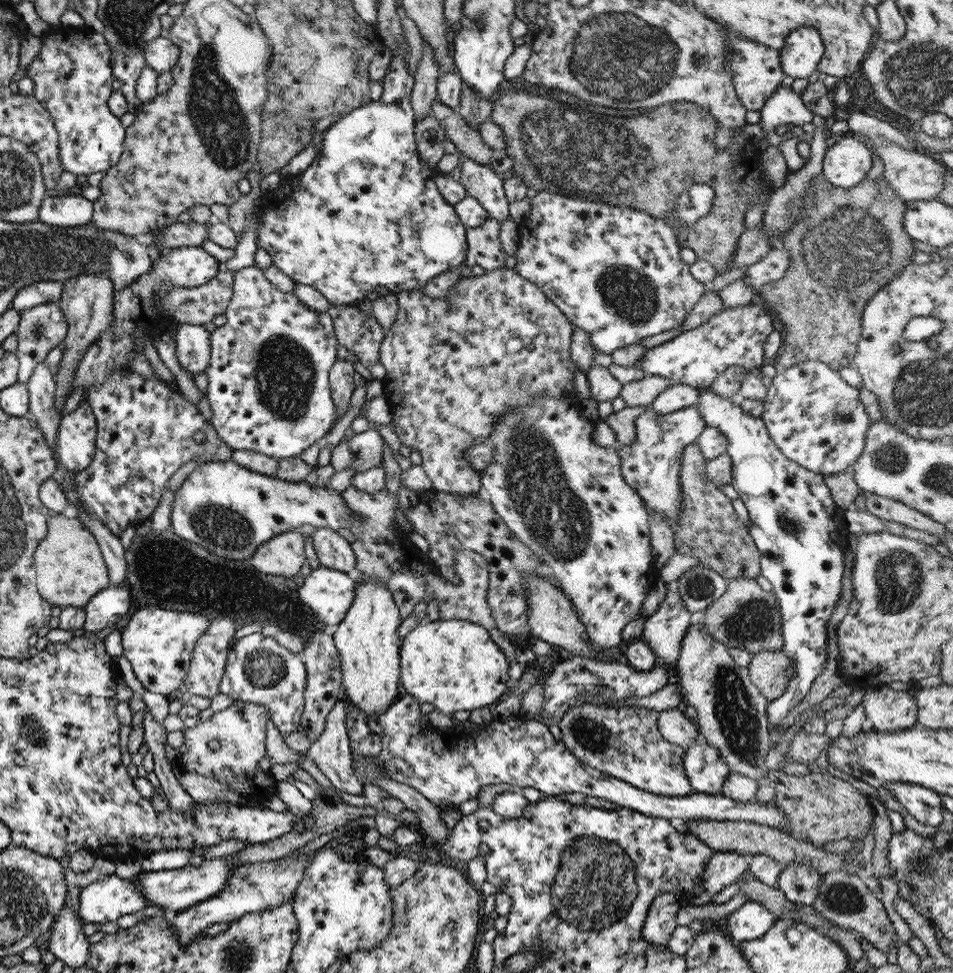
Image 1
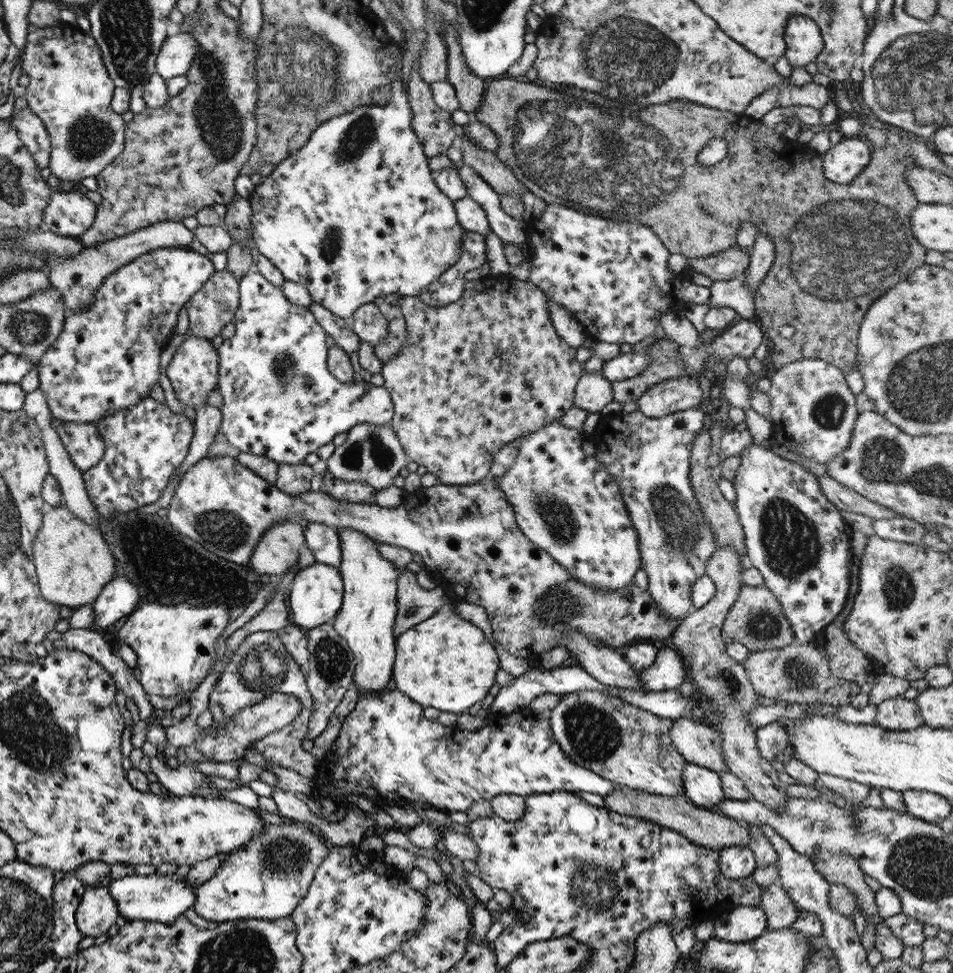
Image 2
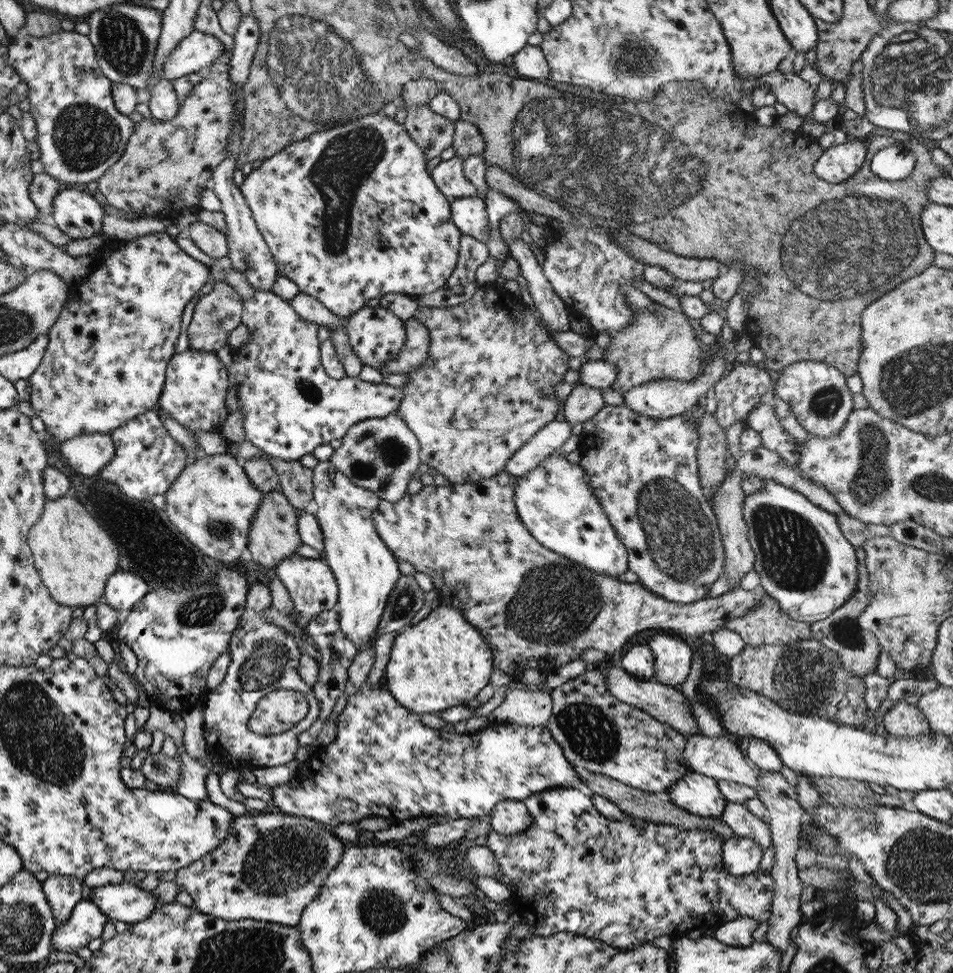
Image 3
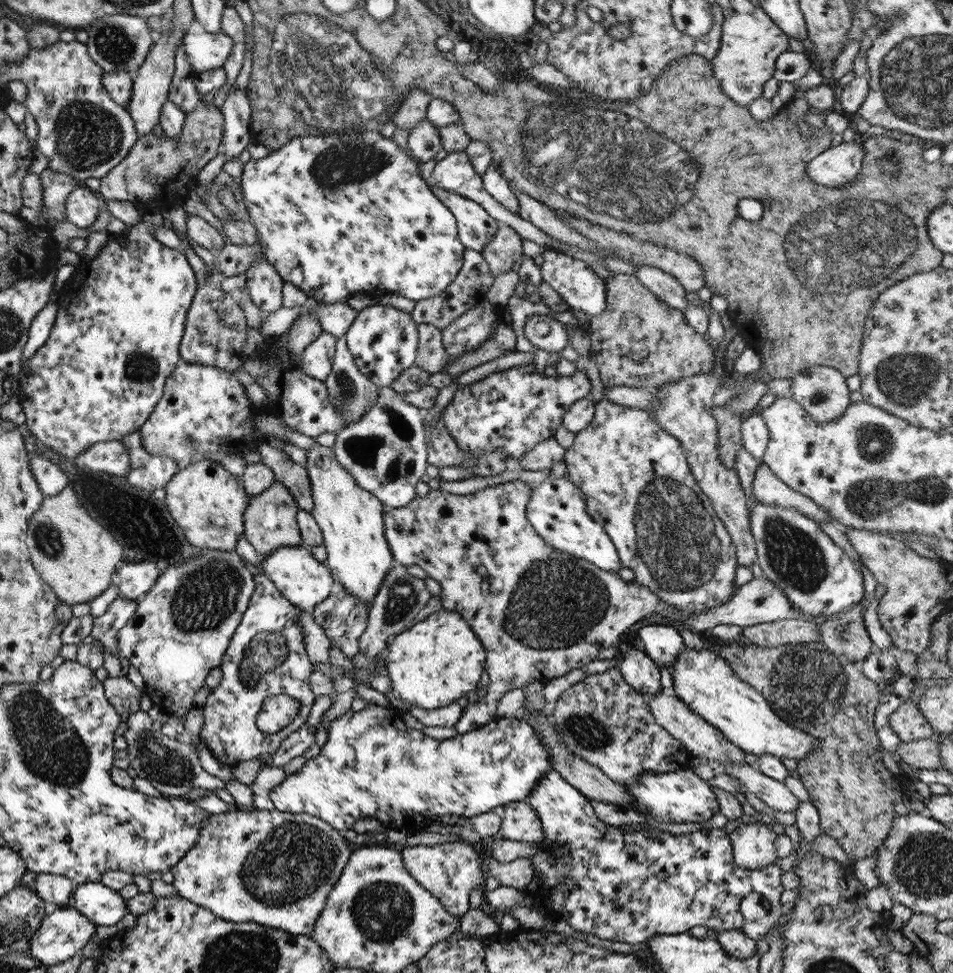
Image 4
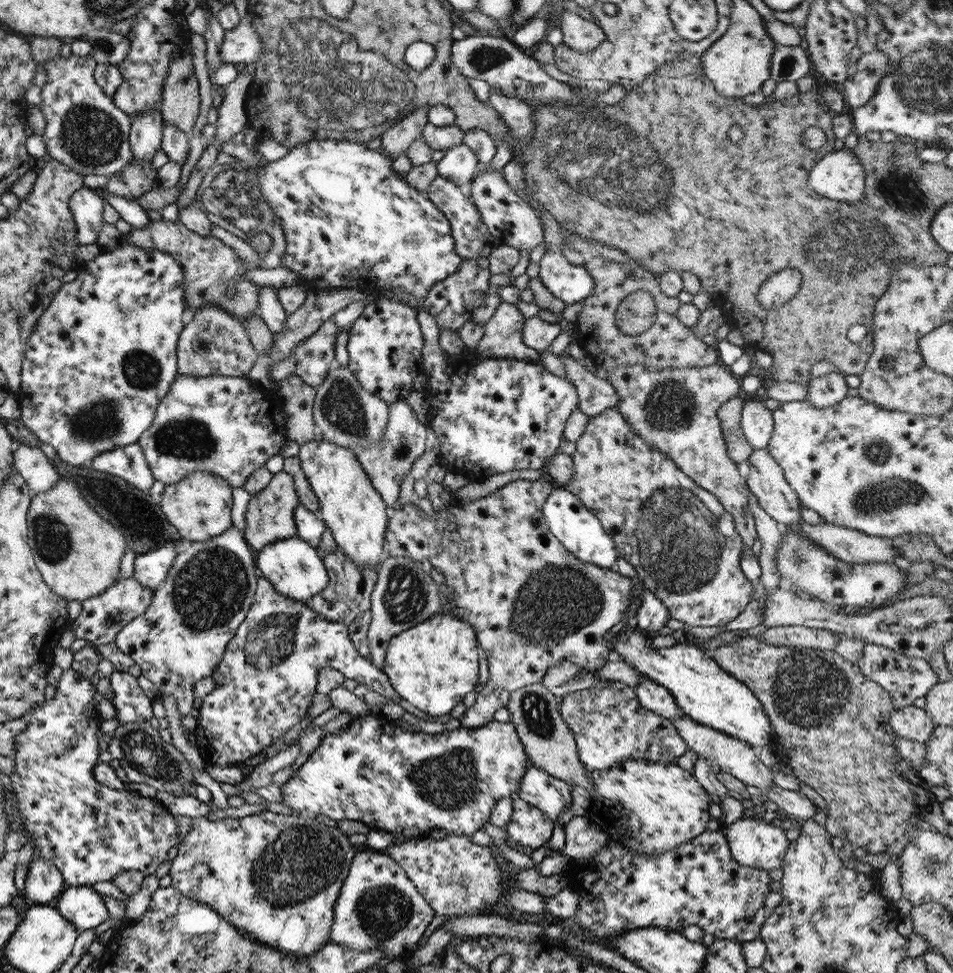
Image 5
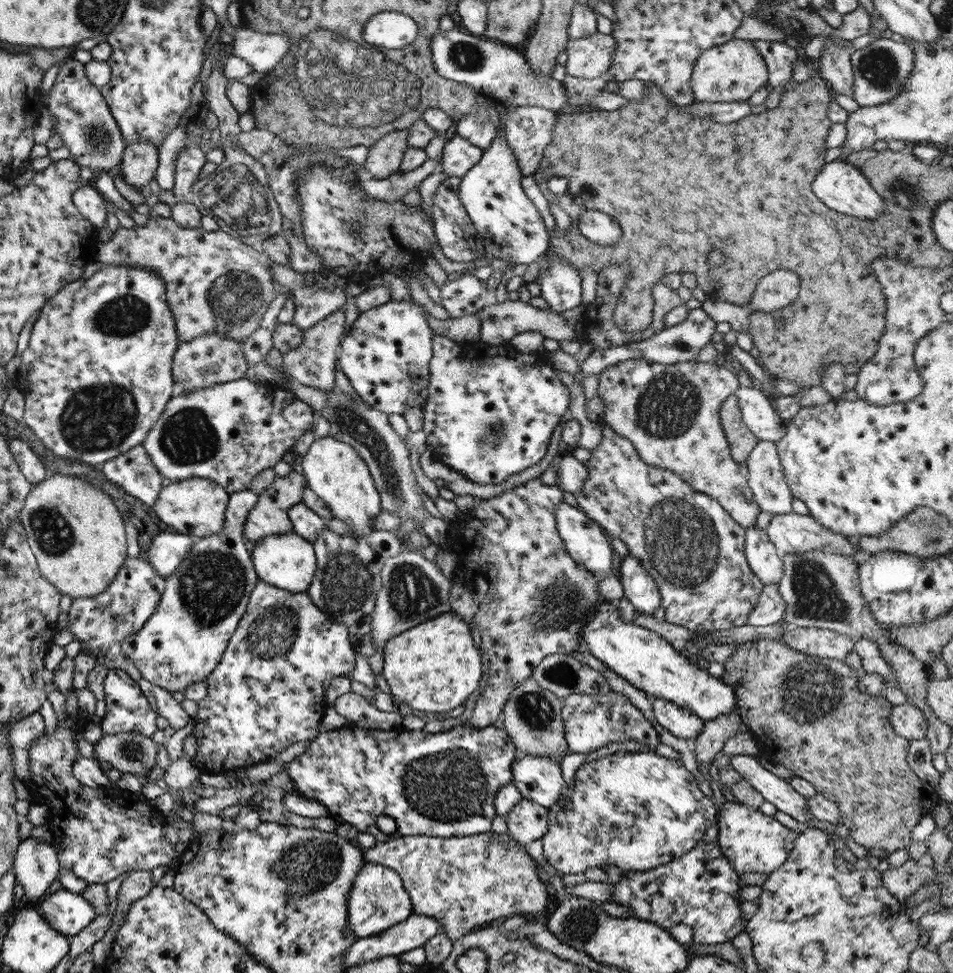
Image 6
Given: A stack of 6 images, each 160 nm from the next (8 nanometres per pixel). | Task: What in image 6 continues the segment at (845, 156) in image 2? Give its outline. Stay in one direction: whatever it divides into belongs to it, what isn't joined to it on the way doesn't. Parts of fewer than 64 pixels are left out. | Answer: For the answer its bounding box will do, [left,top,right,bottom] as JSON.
[811,160,884,219]

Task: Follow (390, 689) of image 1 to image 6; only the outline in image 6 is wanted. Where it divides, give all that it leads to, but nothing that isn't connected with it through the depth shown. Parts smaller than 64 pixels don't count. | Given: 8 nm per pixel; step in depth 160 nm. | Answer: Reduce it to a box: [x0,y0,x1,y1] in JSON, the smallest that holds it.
[300,436,380,538]

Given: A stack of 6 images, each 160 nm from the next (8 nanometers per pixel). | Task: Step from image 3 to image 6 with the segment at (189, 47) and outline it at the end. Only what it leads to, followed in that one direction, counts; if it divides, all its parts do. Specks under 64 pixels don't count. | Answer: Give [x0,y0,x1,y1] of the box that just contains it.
[225,26,290,72]

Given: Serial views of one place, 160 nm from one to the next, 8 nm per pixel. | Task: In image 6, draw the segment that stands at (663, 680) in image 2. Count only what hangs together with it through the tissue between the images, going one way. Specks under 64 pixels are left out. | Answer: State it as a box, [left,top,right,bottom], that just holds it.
[618,555,660,615]

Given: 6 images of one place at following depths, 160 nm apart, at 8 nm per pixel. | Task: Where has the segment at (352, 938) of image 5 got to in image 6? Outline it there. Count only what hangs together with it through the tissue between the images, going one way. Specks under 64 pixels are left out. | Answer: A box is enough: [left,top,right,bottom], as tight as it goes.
[347,862,414,938]

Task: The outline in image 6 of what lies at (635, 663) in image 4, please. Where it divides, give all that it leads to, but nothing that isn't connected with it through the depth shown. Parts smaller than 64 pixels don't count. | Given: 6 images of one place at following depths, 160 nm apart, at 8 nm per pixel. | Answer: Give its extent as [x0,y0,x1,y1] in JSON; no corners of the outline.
[649,698,704,738]

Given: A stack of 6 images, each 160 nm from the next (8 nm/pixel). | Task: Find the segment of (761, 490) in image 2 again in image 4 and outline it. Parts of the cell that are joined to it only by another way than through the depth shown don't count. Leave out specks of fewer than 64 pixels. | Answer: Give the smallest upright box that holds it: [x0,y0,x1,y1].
[749,502,862,618]

